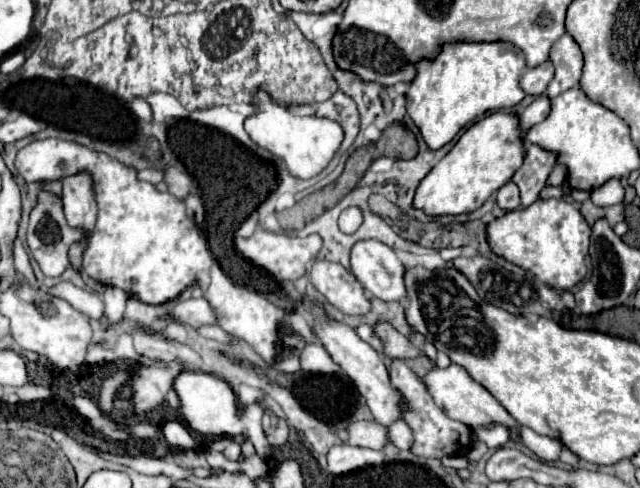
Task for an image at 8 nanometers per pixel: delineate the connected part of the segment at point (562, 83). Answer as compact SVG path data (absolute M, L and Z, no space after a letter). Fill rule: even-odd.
M563 34L551 48L551 62L555 66L555 78L547 86L547 96L555 98L577 86L581 80L583 54L569 34Z

